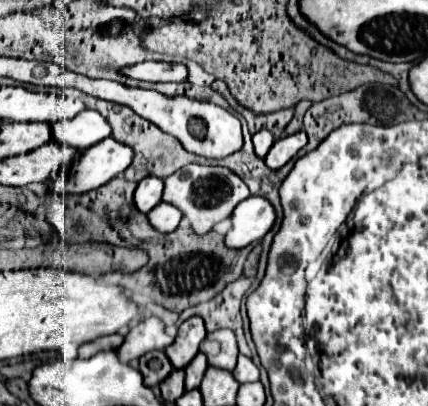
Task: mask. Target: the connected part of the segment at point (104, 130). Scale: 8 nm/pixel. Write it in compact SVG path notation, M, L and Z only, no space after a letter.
M81 111L73 119L61 119L51 125L51 135L59 145L87 149L111 135L111 127L97 111Z

